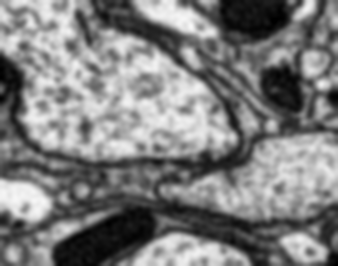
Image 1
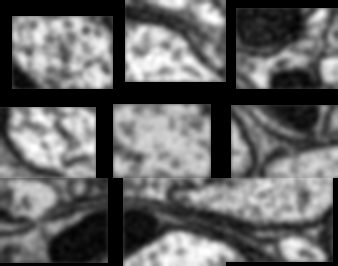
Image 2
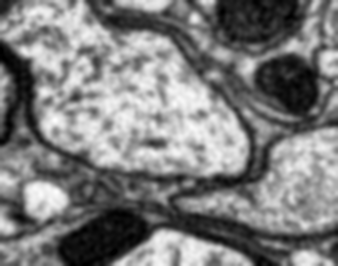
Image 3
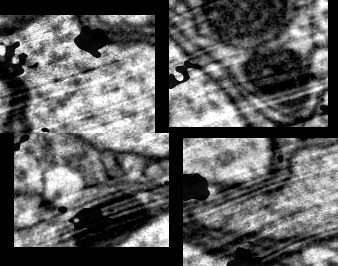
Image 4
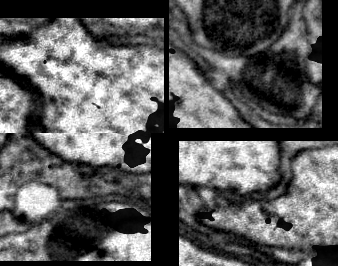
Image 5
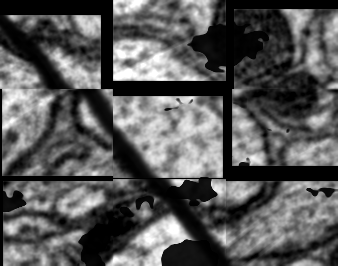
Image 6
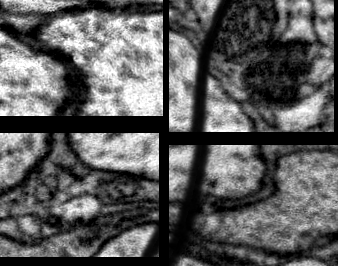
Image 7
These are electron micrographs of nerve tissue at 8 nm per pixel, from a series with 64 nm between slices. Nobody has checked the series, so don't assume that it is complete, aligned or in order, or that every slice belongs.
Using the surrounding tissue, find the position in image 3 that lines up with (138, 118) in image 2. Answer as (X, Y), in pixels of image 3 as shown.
(156, 98)

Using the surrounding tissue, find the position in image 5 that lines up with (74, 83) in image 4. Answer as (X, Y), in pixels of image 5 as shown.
(81, 86)

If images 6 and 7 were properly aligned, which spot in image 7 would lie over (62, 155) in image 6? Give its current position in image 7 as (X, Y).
(48, 169)

